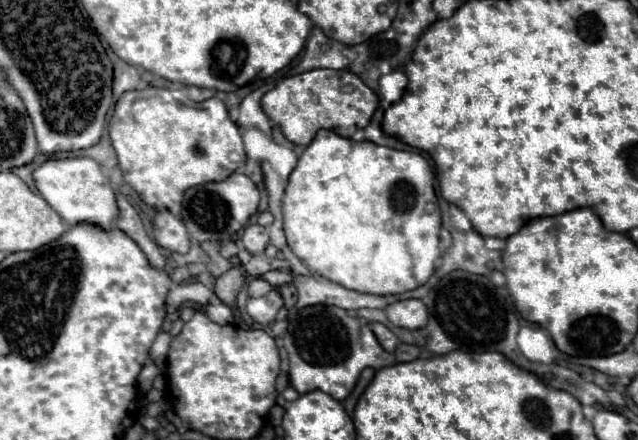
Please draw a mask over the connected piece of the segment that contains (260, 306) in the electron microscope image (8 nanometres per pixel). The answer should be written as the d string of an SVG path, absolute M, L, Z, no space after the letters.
M275 291L247 301L247 313L251 315L253 321L257 321L261 325L269 325L281 307L283 307L283 299Z

